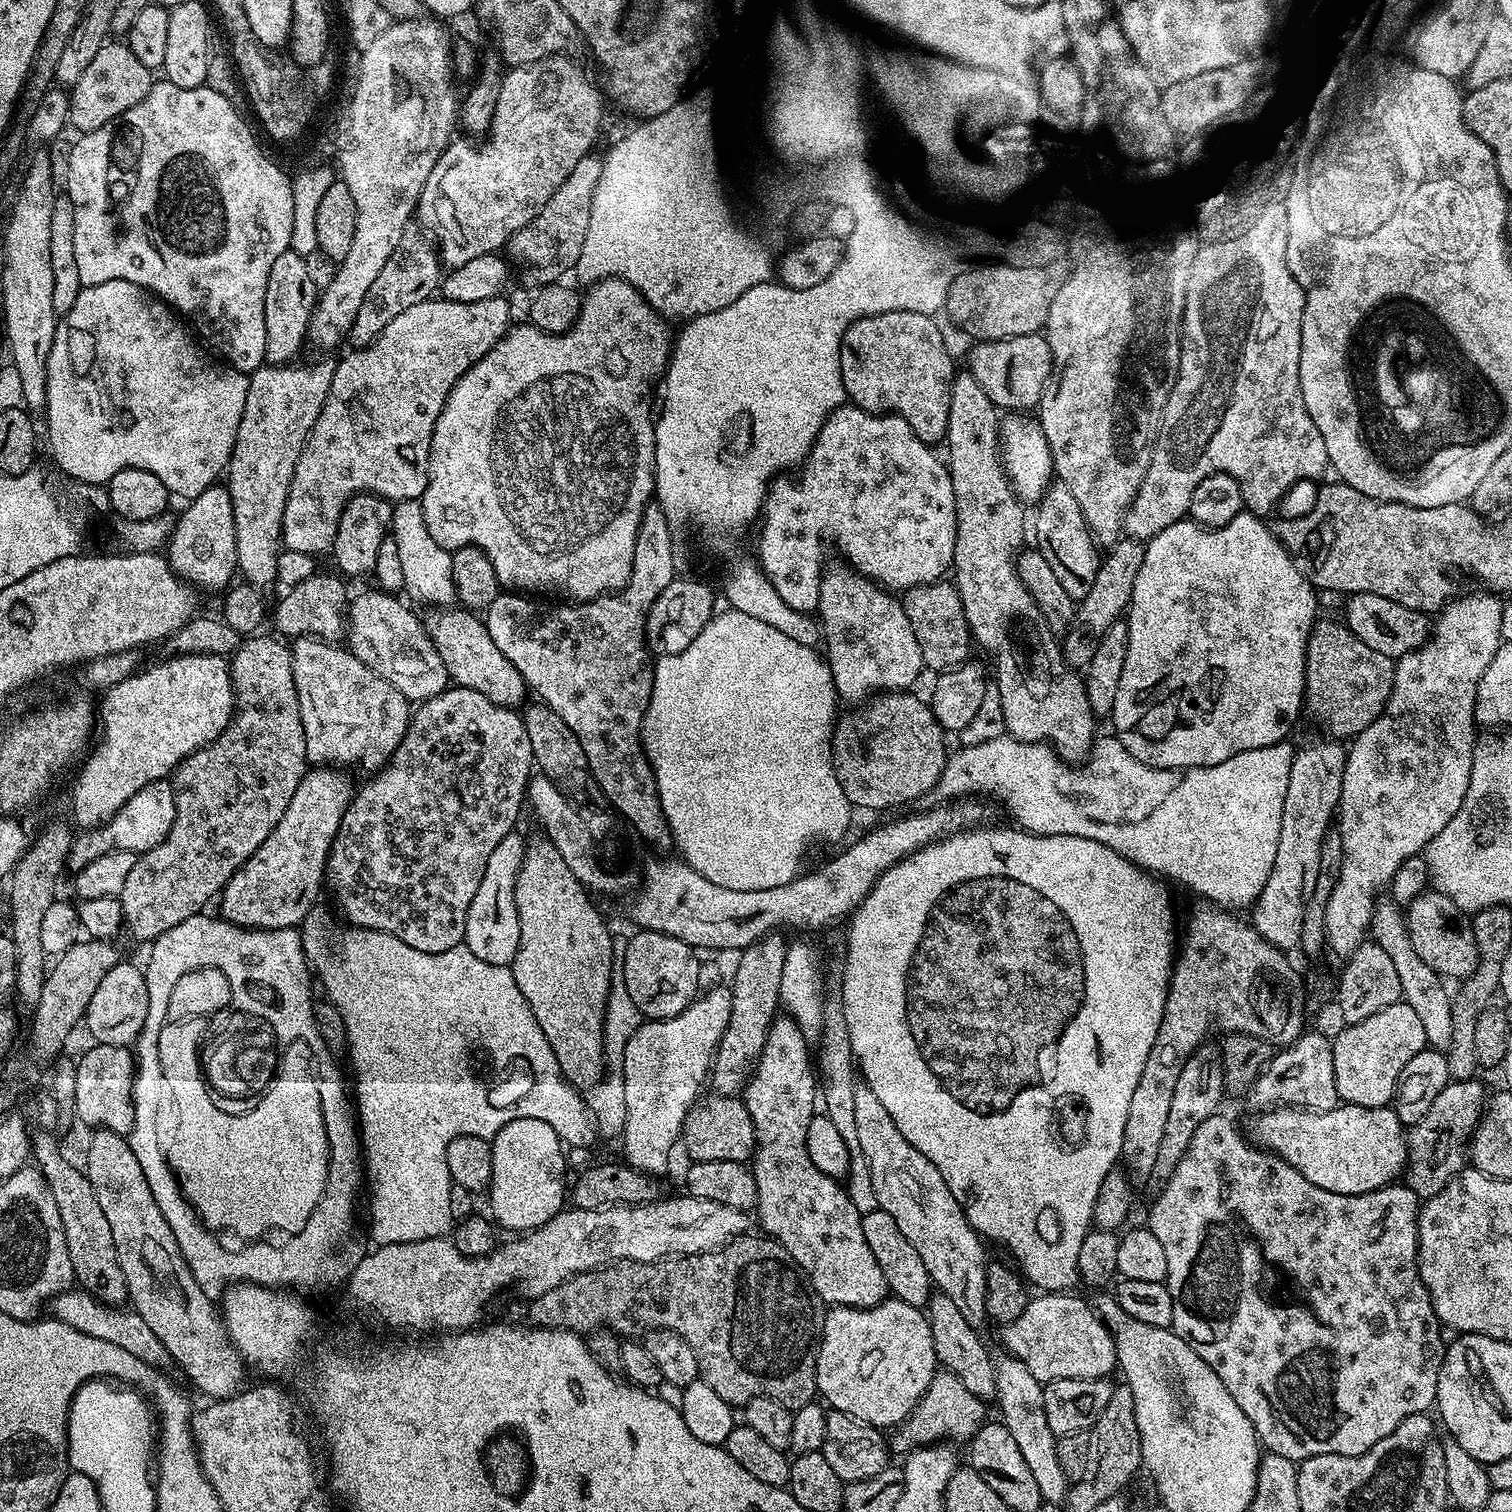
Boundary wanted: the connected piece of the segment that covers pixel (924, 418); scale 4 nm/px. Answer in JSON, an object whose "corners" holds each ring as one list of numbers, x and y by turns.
{"corners":[[904,313,873,317,850,325,841,342,845,397,864,412,900,416,917,438,929,446,936,446,947,437,952,382,958,375,936,322]]}

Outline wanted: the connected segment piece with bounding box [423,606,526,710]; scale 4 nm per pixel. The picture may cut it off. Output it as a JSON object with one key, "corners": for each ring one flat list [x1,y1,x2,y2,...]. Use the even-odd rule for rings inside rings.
{"corners":[[444,606,429,611,432,613,423,617,424,629,428,631,428,637,434,642,446,666,449,681,461,688,478,690,478,694,486,694,486,698,498,706,519,709,525,703,526,693,522,674,518,674,514,662,510,662,510,658,506,658,506,654,494,646,494,638,490,638,487,626,475,611,455,608]]}

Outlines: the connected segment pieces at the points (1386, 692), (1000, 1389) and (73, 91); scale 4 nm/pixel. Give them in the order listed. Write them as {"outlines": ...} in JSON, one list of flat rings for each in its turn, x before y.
{"outlines":[[[1323,620,1312,625,1312,633,1308,639,1304,663,1304,702,1307,711,1312,711,1313,718,1328,731,1325,733,1329,737,1355,738,1382,714,1394,690,1396,660,1386,654,1378,654,1378,650,1370,650,1370,646,1366,646,1366,642,1358,639,1343,623,1335,624,1332,620]],[[1011,1354,997,1355,996,1362,996,1394,995,1401,1000,1402,999,1419,1014,1434,1014,1442,1018,1442,1018,1450,1022,1450,1022,1458,1026,1458,1026,1466,1034,1474,1034,1482,1038,1482,1038,1490,1049,1505,1065,1499,1070,1481,1058,1462,1056,1442,1058,1437,1050,1430,1050,1422,1044,1405,1044,1384,1026,1370,1026,1366]],[[109,42,94,54,90,66,86,66,82,76,70,88,68,118,71,127,77,128,77,133,93,132,98,126,106,126,114,118,118,118,130,106,142,102,154,83,153,69,142,66,138,58,128,48,127,43]]]}

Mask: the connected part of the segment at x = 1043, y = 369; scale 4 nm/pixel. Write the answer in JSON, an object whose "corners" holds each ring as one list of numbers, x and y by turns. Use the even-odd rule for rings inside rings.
{"corners":[[1047,339,1006,340,1002,344,981,343,972,352,970,371,978,386,997,409,1009,408,1012,414,1028,414,1044,399,1054,376]]}

